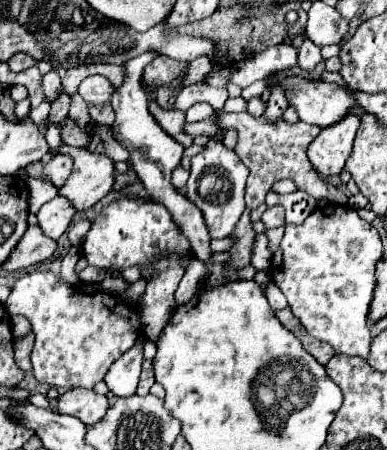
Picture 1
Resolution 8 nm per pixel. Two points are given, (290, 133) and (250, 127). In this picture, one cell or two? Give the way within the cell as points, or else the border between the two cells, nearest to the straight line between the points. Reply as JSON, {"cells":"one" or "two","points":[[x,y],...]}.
{"cells":"one","points":[[270,130]]}

